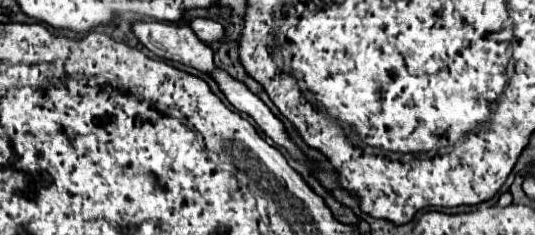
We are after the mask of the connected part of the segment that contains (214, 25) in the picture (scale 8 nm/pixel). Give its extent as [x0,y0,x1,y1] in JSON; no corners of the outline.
[190,18,224,42]

